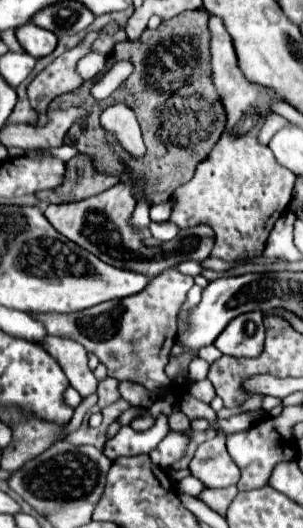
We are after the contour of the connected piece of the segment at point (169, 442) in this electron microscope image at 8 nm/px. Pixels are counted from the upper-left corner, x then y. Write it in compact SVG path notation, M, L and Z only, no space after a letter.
M170 431L154 451L150 451L150 459L166 469L166 467L172 467L176 461L180 461L188 449L188 443L190 443L190 435L188 433L182 433L182 431Z

